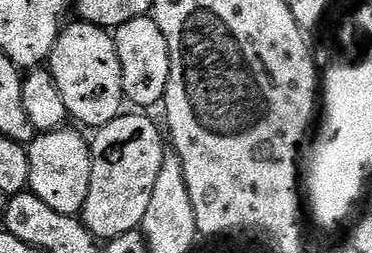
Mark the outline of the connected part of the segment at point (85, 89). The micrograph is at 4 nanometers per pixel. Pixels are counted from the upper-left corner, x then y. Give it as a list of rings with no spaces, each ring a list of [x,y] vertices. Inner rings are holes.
[[[73,21],[58,35],[47,60],[47,69],[59,85],[63,105],[67,105],[69,119],[78,119],[82,128],[106,127],[115,121],[126,106],[123,89],[123,69],[119,65],[119,53],[113,35],[104,27]]]

